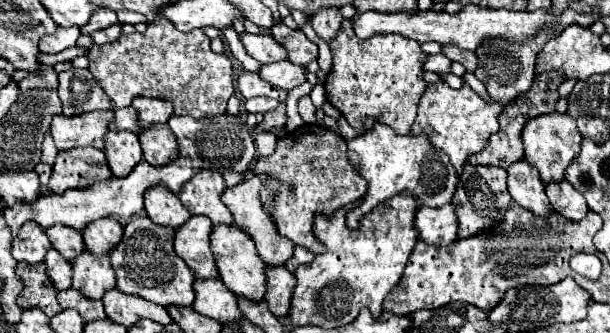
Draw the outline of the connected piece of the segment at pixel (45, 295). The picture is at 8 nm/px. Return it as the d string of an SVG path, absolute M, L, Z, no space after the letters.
M17 264L17 276L23 280L23 290L17 298L19 308L41 308L45 314L55 316L61 306L57 302L57 288L47 278L47 266L41 264Z

